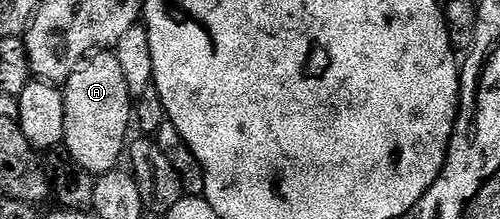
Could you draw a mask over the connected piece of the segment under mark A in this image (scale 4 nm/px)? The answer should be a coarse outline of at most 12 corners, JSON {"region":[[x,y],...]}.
{"region":[[91,54],[62,96],[67,156],[123,162],[136,99],[117,54]]}

